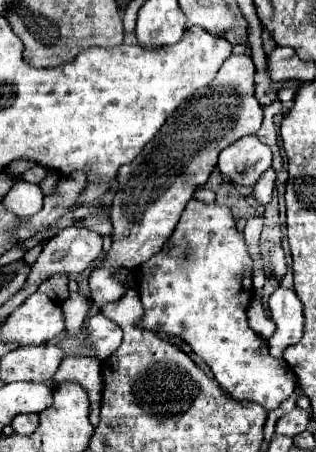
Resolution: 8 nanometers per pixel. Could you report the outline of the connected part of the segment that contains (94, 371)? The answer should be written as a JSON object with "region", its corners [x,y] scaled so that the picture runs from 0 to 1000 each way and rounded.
{"region":[[[215,785],[203,790],[177,830],[165,834],[165,847],[196,847],[196,843],[234,843],[272,861],[285,883],[282,927],[304,947],[316,931],[323,885],[323,801],[310,794],[272,794],[272,790],[253,794],[247,785]]]}

